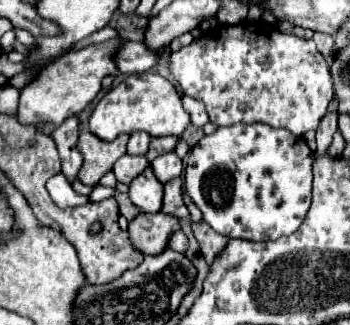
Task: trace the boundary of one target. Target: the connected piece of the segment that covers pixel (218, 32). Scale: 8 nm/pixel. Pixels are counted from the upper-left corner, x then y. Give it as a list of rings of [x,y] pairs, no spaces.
[[[218,26],[206,32],[200,40],[184,46],[178,52],[172,52],[170,70],[186,96],[198,98],[206,104],[210,122],[216,126],[232,126],[238,122],[266,122],[274,128],[286,128],[296,136],[302,136],[308,130],[318,128],[318,122],[322,116],[326,116],[328,104],[334,98],[330,64],[318,52],[316,42],[294,34],[282,34],[274,28],[264,26]]]

